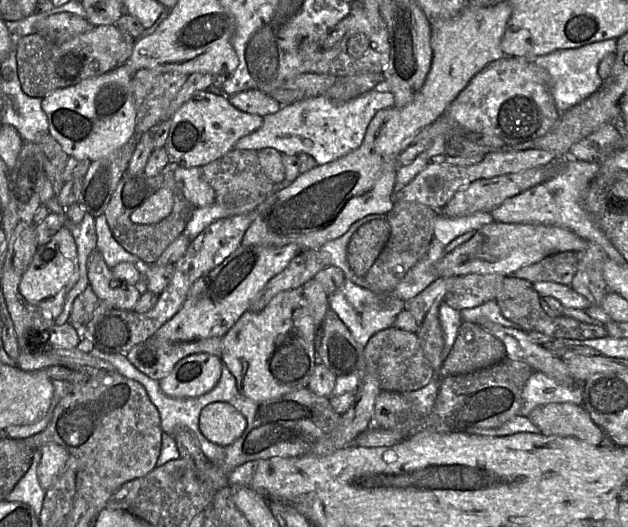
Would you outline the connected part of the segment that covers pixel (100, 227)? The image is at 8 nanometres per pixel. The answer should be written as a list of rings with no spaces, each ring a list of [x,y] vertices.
[[[104,214],[95,219],[95,227],[97,250],[110,269],[122,262],[133,263],[137,267],[142,265],[142,261],[136,255],[127,252],[114,239]]]

